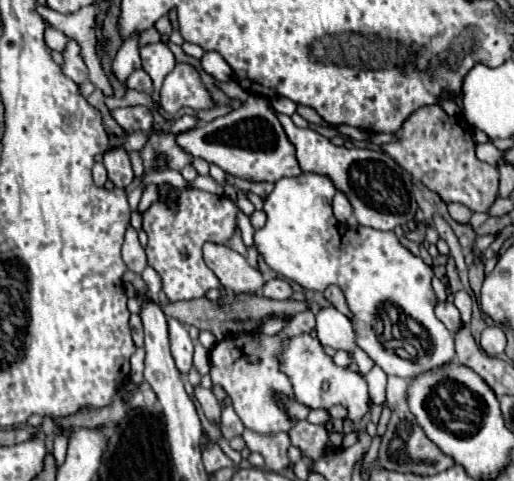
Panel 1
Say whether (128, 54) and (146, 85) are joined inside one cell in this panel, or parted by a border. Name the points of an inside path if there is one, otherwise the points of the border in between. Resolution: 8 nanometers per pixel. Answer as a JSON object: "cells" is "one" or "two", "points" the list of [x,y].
{"cells":"two","points":[[126,87],[129,76],[135,70],[142,69]]}

